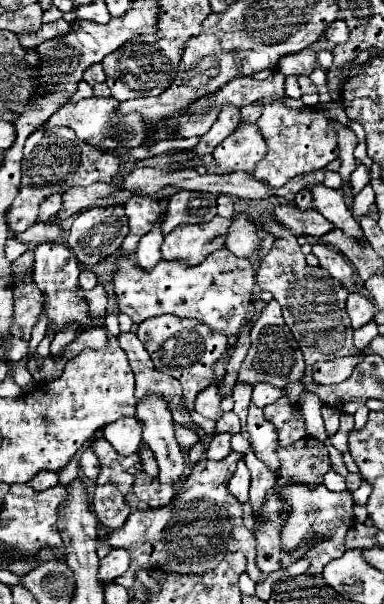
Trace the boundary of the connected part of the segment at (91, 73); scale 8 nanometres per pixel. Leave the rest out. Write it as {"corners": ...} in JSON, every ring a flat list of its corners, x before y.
{"corners":[[100,63,90,65,90,67,84,71,84,81,86,81,88,85,104,83,104,81,106,81,106,75,104,75,104,71,102,71,102,65,100,65]]}

